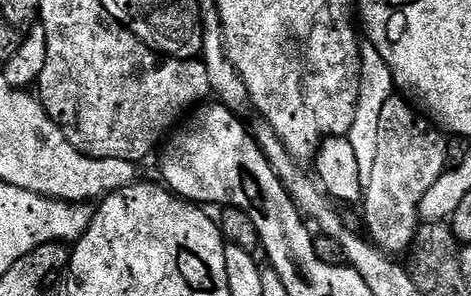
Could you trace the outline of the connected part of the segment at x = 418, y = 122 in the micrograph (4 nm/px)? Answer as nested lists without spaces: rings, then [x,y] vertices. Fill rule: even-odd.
[[[390,98],[379,110],[379,142],[375,142],[375,166],[363,184],[363,209],[365,208],[365,228],[368,239],[386,254],[408,253],[413,243],[413,235],[419,227],[419,209],[423,194],[435,186],[435,182],[447,171],[445,159],[449,140],[436,124],[425,119],[408,100]]]

